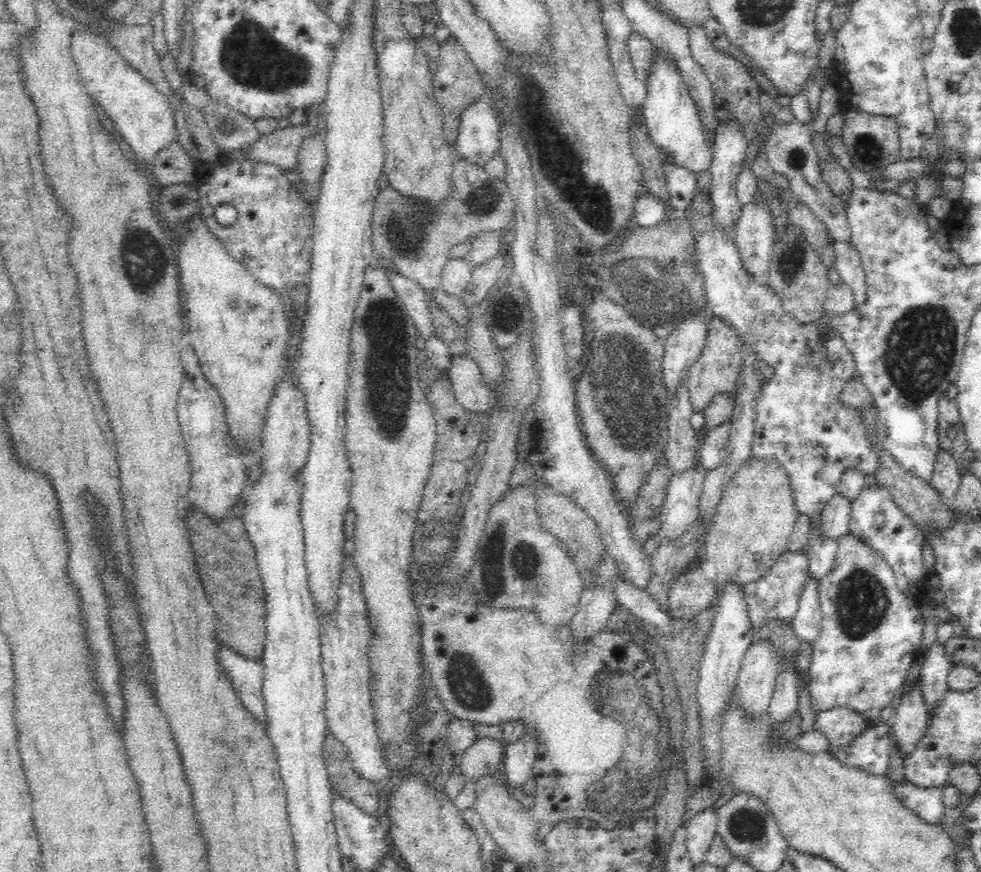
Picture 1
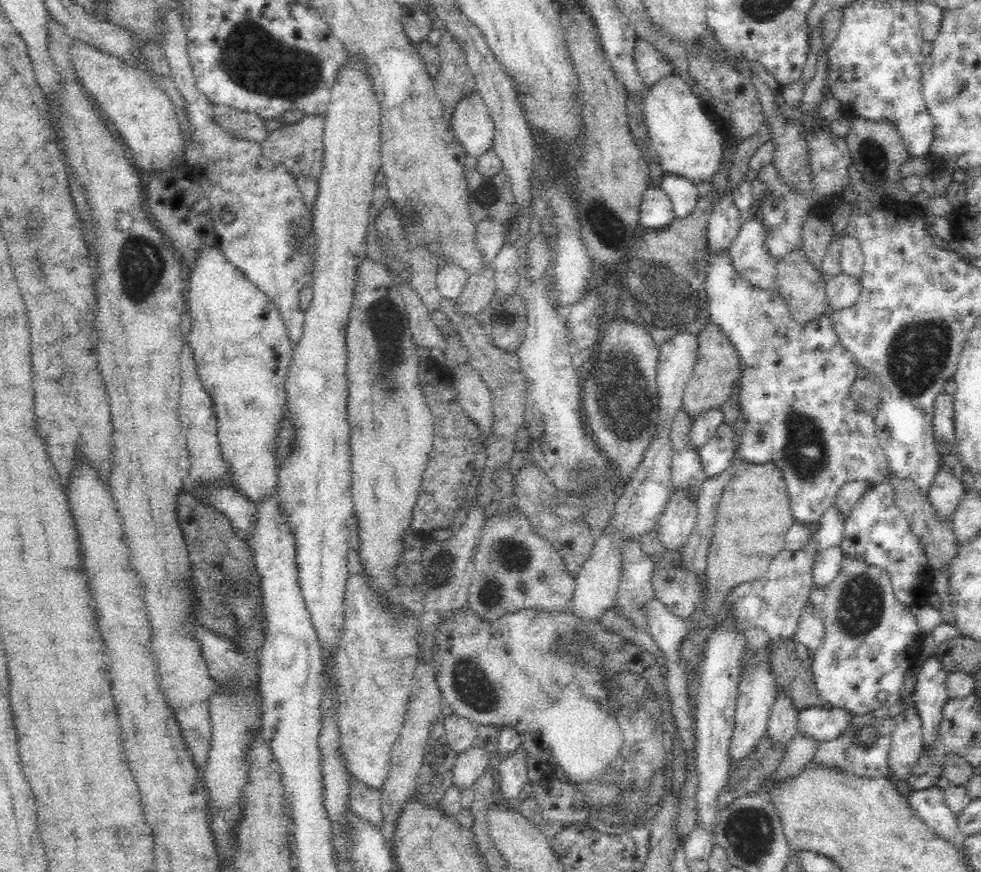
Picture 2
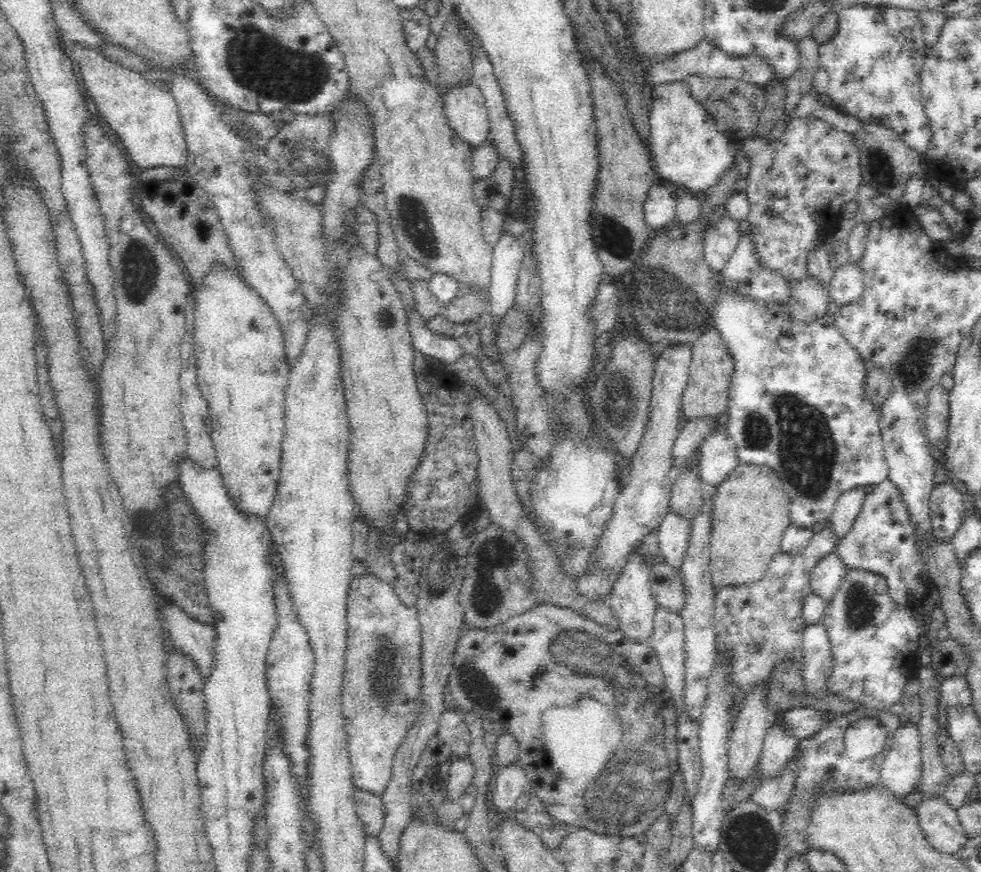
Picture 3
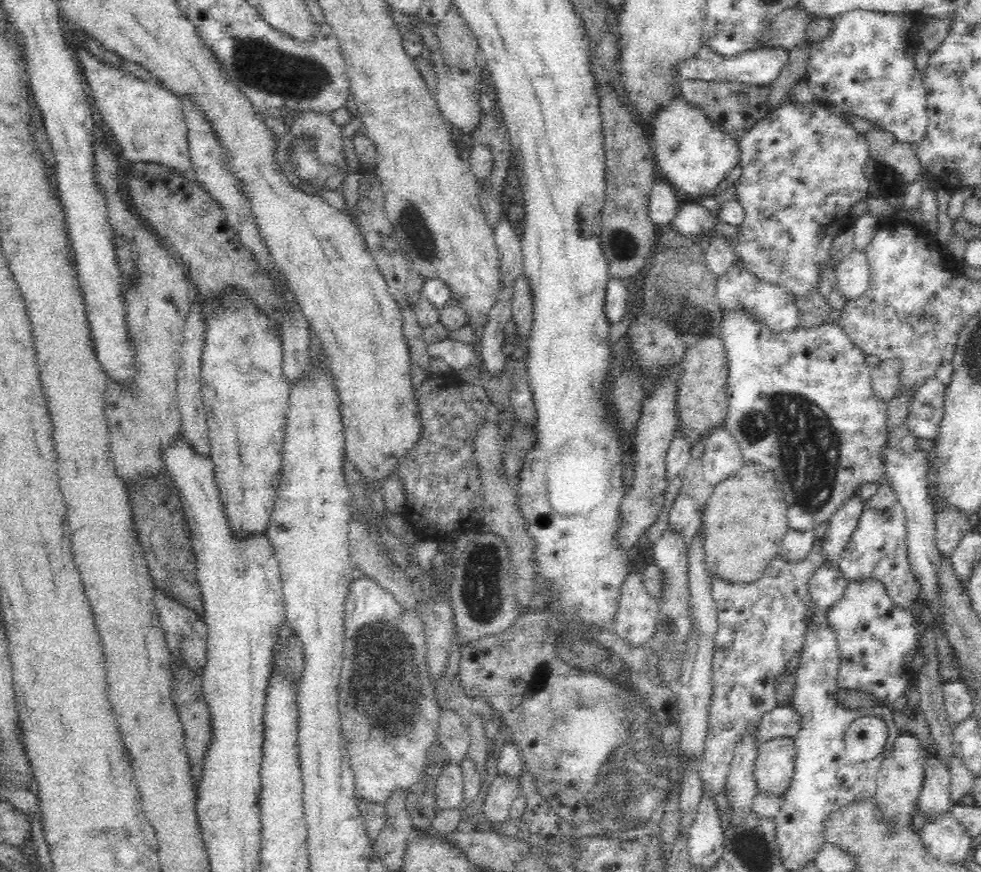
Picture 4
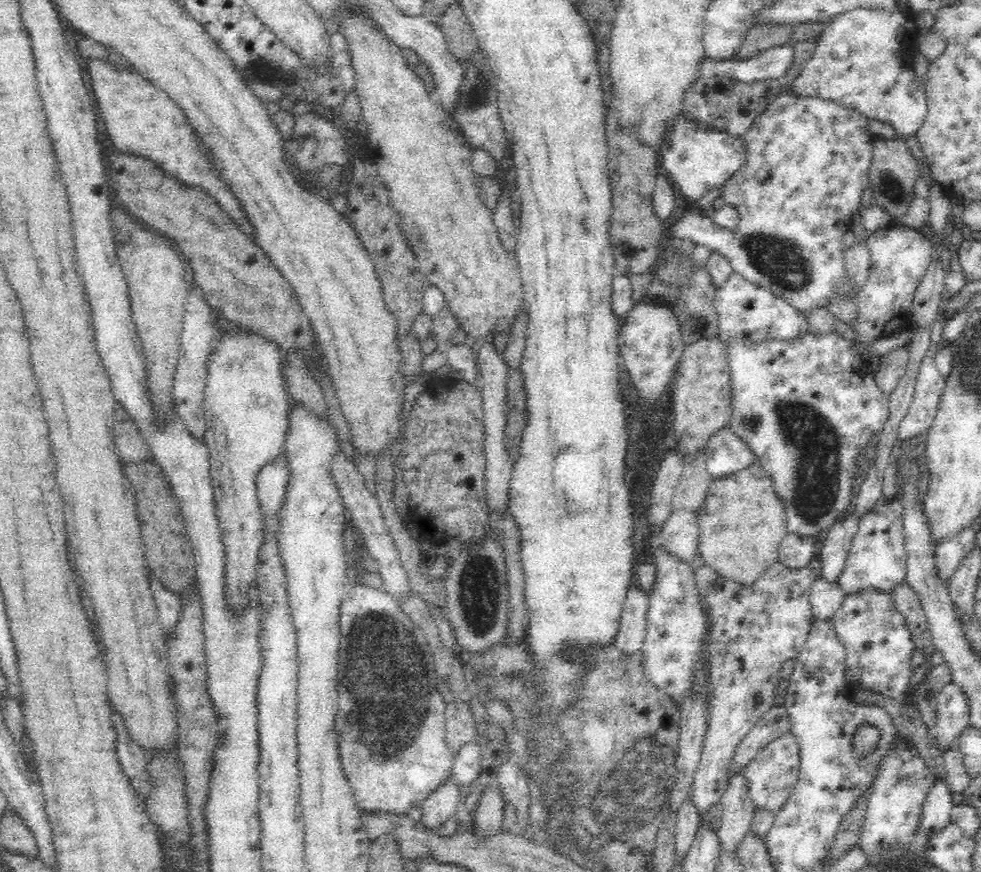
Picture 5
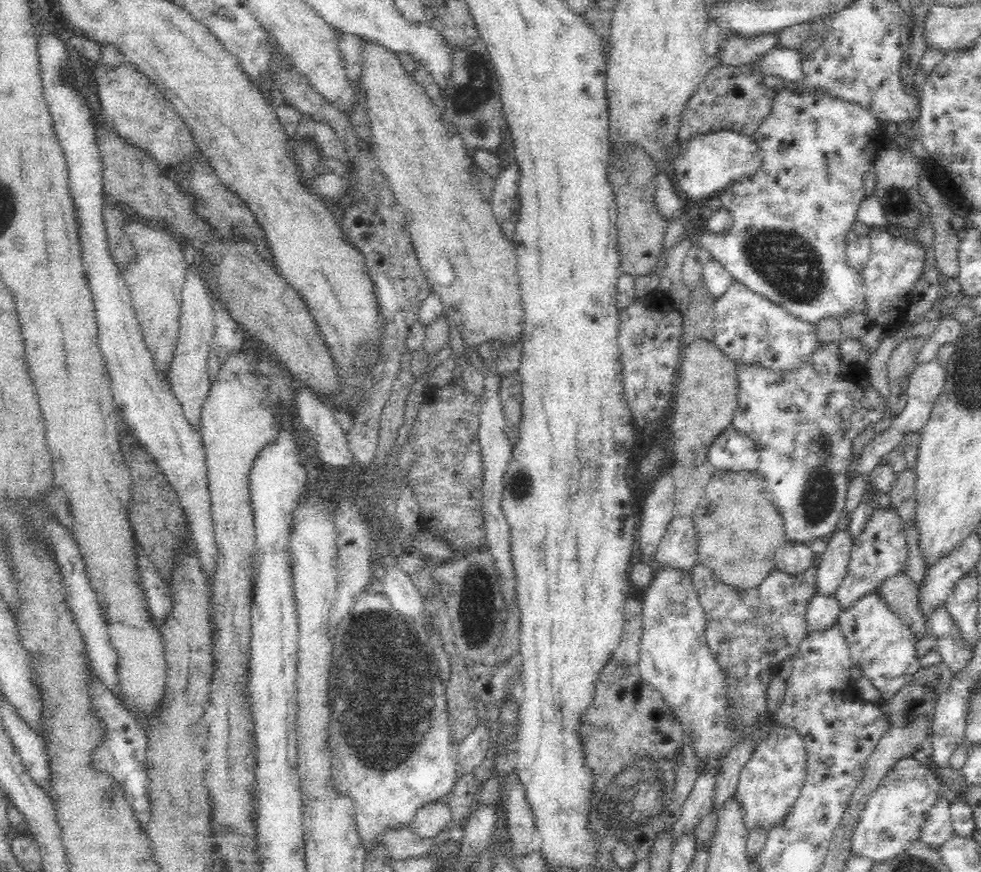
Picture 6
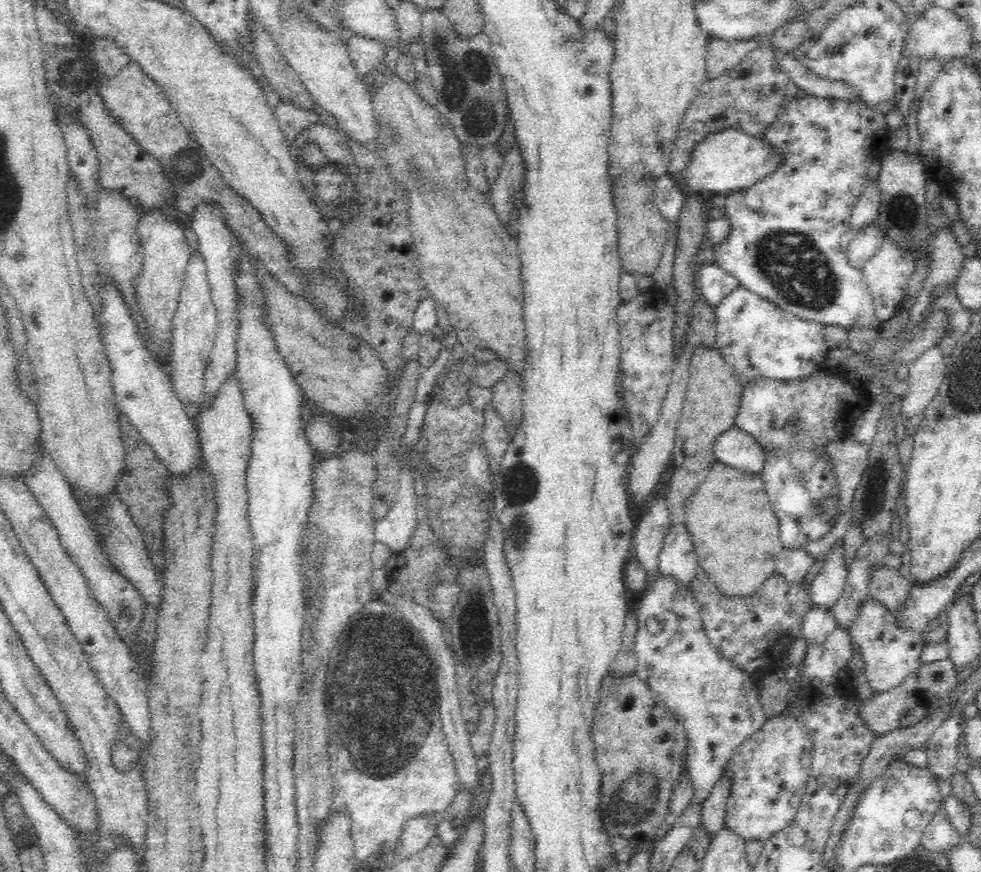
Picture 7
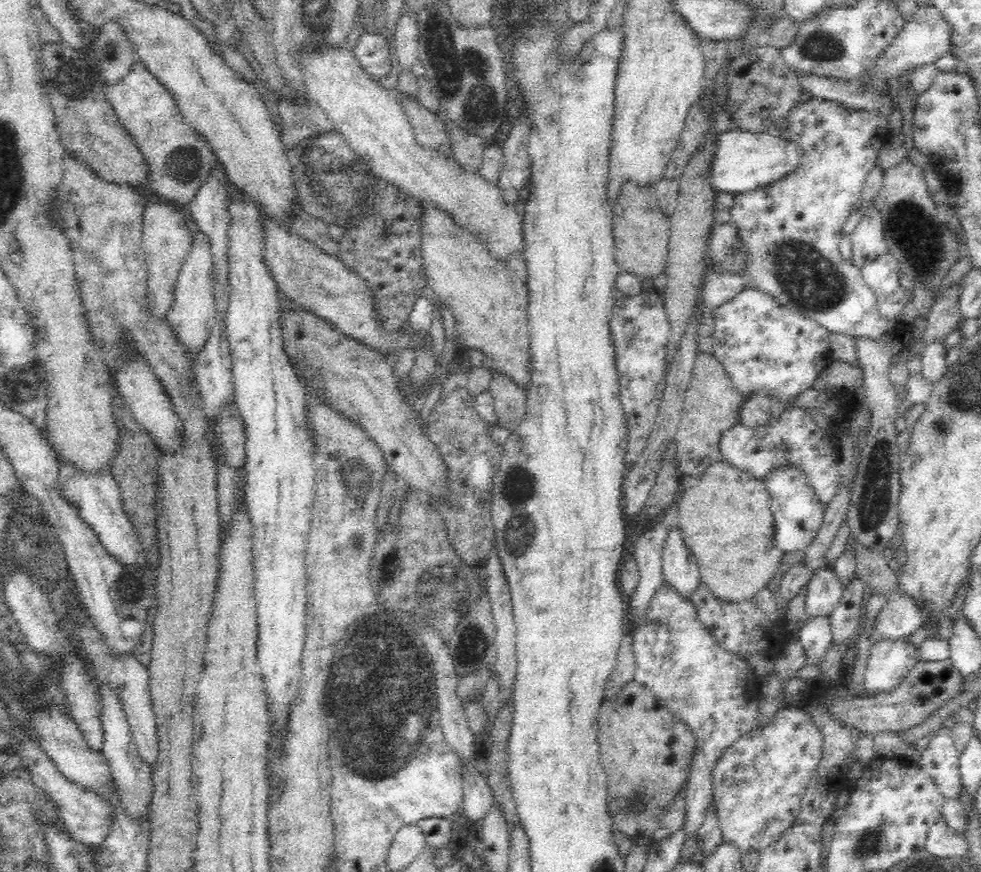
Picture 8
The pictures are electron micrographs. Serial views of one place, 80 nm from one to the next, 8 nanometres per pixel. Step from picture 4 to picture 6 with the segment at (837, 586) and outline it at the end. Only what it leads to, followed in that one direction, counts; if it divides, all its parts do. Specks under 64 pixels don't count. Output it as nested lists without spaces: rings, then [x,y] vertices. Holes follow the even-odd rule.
[[[815,596],[805,614],[804,629],[807,635],[827,631],[830,627],[837,626],[838,620],[838,605],[835,597],[824,599]]]

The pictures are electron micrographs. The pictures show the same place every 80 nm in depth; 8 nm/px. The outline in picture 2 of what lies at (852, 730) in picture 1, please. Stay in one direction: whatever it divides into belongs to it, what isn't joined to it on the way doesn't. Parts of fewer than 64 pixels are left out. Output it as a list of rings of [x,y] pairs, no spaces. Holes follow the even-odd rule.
[[[816,707],[796,709],[796,735],[809,739],[822,740],[840,732],[850,718],[847,709],[818,709]]]

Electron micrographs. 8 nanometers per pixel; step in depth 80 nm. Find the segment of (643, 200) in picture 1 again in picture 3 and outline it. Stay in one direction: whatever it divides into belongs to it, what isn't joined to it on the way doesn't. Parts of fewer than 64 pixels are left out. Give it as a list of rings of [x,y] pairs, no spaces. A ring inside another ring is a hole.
[[[653,184],[645,200],[645,217],[653,228],[675,220],[678,197],[671,185]]]

